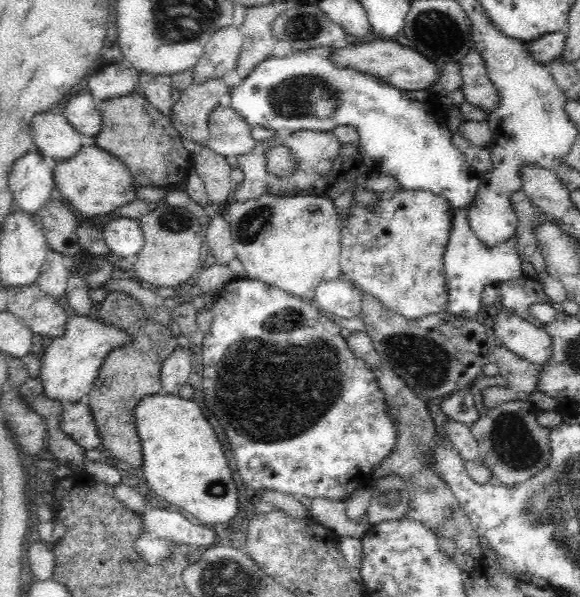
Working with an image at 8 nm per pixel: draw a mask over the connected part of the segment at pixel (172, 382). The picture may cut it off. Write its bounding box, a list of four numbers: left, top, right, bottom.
[161,346,194,395]

